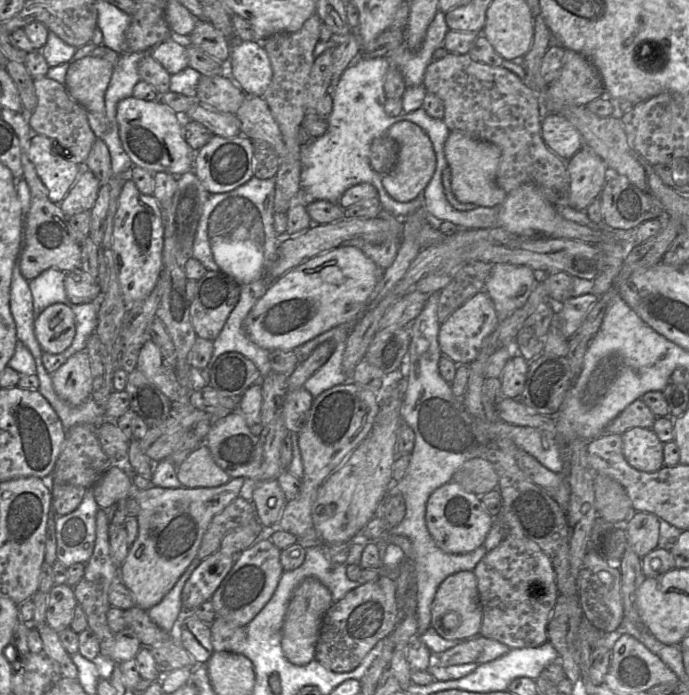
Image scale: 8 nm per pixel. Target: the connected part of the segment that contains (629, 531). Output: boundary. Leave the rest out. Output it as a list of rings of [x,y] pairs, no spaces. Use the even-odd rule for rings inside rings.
[[[636,512],[624,522],[627,547],[643,557],[659,544],[660,518],[646,512]]]

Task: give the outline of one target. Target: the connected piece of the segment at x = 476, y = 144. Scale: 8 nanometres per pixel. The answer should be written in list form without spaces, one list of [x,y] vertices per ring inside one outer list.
[[[453,130],[445,142],[444,154],[447,167],[451,170],[452,191],[459,202],[479,207],[495,207],[506,199],[507,194],[496,183],[501,161],[501,150],[497,145]]]

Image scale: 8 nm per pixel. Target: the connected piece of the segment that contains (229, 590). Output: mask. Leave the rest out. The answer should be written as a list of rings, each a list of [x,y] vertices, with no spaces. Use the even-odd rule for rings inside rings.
[[[259,539],[237,555],[233,567],[211,598],[216,617],[246,627],[269,602],[284,573],[280,553],[270,539]]]

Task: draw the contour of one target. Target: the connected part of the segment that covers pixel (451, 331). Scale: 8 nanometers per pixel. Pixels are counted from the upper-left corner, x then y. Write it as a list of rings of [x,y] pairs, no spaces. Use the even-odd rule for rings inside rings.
[[[486,291],[476,293],[441,323],[438,343],[442,355],[456,364],[469,365],[477,357],[484,339],[496,329],[499,321],[494,303]]]

